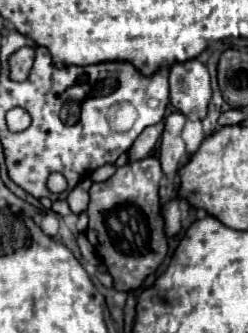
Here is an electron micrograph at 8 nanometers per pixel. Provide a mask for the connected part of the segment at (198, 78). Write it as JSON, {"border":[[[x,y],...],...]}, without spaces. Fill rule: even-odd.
{"border":[[[199,59],[175,63],[171,67],[169,101],[177,111],[185,113],[191,121],[201,121],[207,115],[209,99],[209,71]]]}

